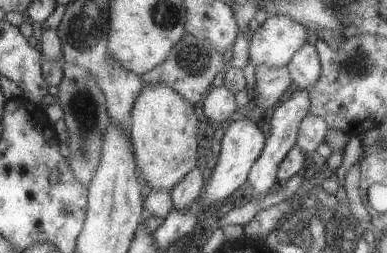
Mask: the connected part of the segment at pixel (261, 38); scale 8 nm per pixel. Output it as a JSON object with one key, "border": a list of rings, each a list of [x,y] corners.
{"border":[[[269,16],[249,38],[248,63],[281,68],[306,42],[306,29],[289,17]]]}

